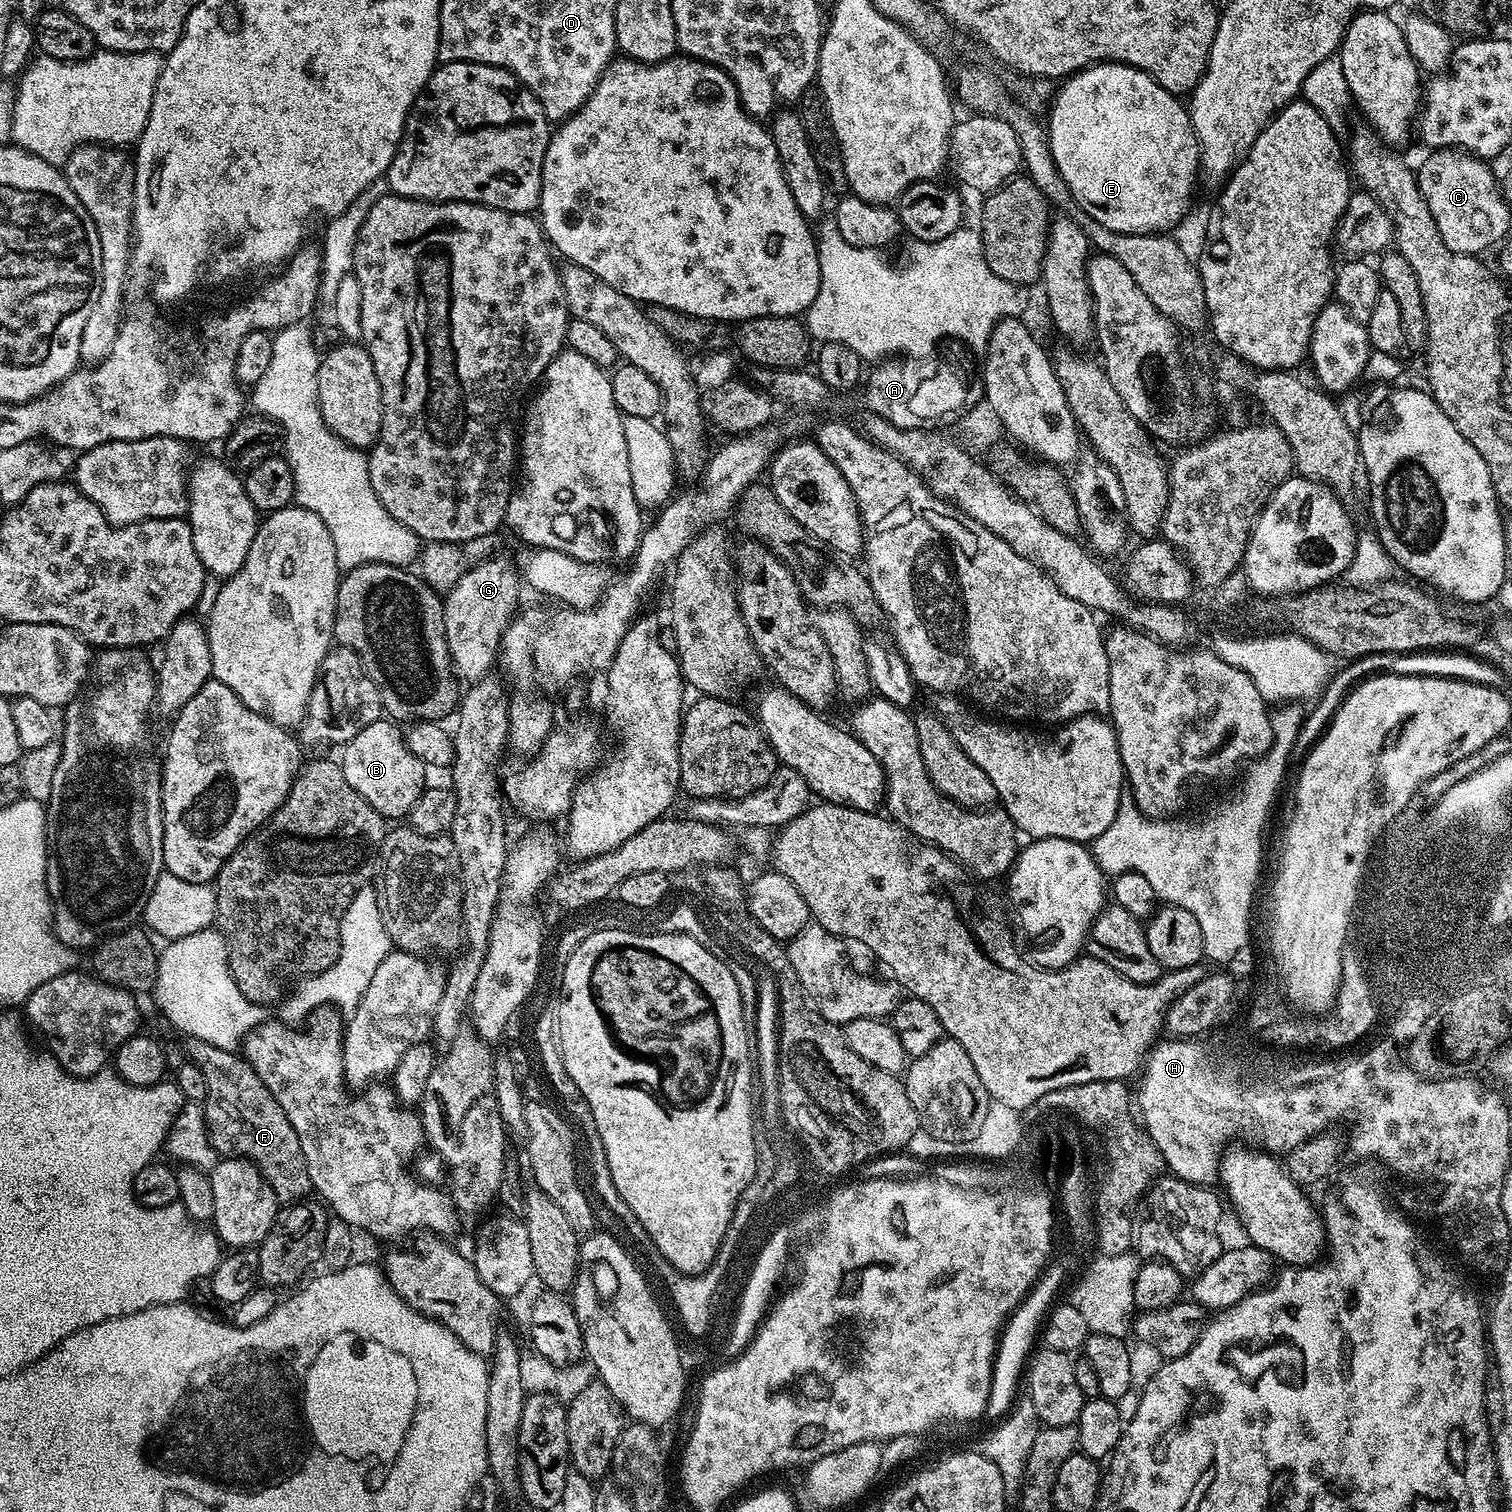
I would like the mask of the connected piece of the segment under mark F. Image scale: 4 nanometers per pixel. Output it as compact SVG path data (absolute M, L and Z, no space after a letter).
M191 1038L185 1039L182 1047L185 1057L191 1064L198 1066L202 1078L206 1078L208 1097L202 1101L202 1107L213 1150L224 1158L231 1157L235 1153L237 1157L253 1164L270 1186L270 1190L274 1190L277 1201L281 1205L287 1206L307 1201L313 1195L312 1183L310 1174L306 1170L306 1158L302 1158L302 1145L298 1143L298 1134L294 1134L294 1126L290 1126L286 1114L282 1114L282 1106L274 1102L270 1090L266 1090L258 1074L254 1074L248 1060L232 1048L219 1048L210 1042Z

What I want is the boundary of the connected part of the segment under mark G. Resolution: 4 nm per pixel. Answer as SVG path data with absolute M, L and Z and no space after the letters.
M496 559L473 563L443 597L446 642L450 646L453 669L461 681L483 680L493 671L492 663L497 663L500 641L517 611L521 573L510 561Z

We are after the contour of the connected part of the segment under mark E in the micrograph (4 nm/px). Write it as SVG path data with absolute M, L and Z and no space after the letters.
M1107 62L1103 64L1094 64L1090 68L1084 68L1081 72L1075 72L1073 76L1067 77L1067 79L1065 79L1063 83L1059 85L1059 87L1060 86L1061 88L1058 88L1058 91L1055 93L1054 99L1050 104L1052 113L1049 114L1048 120L1046 119L1046 129L1050 150L1053 152L1054 162L1056 163L1058 170L1061 172L1061 176L1064 179L1066 186L1069 187L1070 194L1072 194L1073 198L1076 200L1077 206L1081 207L1082 210L1090 216L1090 218L1094 218L1094 222L1100 222L1104 226L1109 227L1110 230L1121 232L1124 235L1150 235L1152 233L1167 233L1169 230L1172 230L1168 228L1174 227L1175 224L1187 214L1188 207L1190 207L1192 204L1192 195L1194 195L1196 192L1196 184L1198 188L1198 181L1202 176L1200 171L1200 148L1198 146L1198 138L1194 134L1194 126L1192 125L1192 117L1189 109L1185 107L1185 105L1183 108L1183 106L1176 101L1179 99L1177 99L1173 93L1167 92L1167 90L1165 90L1165 88L1163 88L1157 80L1151 80L1146 73L1139 72L1137 68L1131 68L1129 64L1110 64Z

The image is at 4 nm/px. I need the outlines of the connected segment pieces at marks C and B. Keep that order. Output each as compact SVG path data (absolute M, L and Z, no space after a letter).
M1442 148L1427 153L1416 172L1420 193L1434 214L1438 234L1450 250L1467 256L1484 254L1491 244L1499 245L1509 235L1508 212L1510 206L1504 200L1498 176L1495 176L1483 159L1454 148Z
M388 718L374 721L343 745L344 757L338 760L340 769L346 774L346 782L350 782L350 786L354 786L354 790L358 790L358 794L362 794L362 798L366 798L366 802L370 802L370 806L389 821L399 816L400 819L407 817L426 787L425 764L410 754L404 742L404 732L395 727L399 728Z

